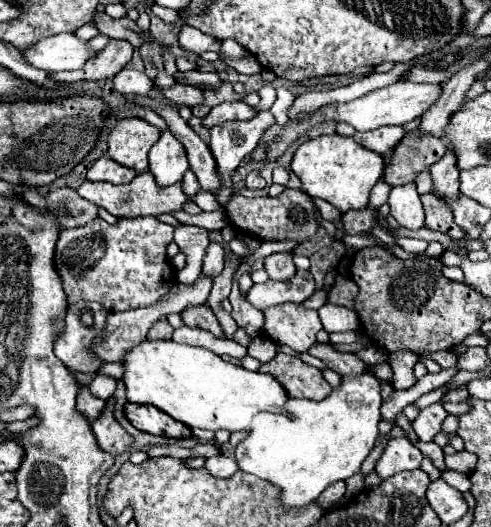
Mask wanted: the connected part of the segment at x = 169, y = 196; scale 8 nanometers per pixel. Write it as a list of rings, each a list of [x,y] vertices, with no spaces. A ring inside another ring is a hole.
[[[151,172],[137,174],[127,186],[115,186],[115,184],[95,184],[95,182],[83,182],[77,188],[79,196],[95,202],[97,206],[103,206],[107,212],[111,212],[117,218],[137,218],[137,216],[159,216],[159,214],[171,214],[183,208],[185,202],[191,198],[183,190],[183,182],[177,182],[173,186],[159,186],[155,182],[155,176]]]

